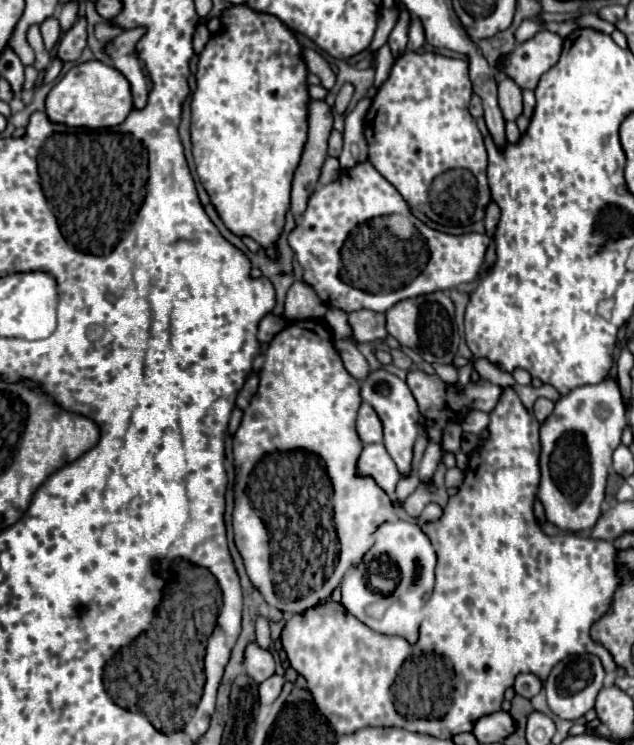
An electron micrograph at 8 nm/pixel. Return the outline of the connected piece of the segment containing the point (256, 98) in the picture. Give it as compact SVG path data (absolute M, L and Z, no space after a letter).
M246 3L242 5L232 5L228 9L222 11L220 15L222 21L222 29L218 33L214 33L210 37L210 41L206 43L206 47L202 49L202 53L198 55L198 71L196 71L196 91L192 95L192 155L196 161L196 173L200 177L202 187L208 191L210 201L214 205L214 209L218 211L220 219L224 221L224 225L238 237L250 237L254 239L260 249L268 255L268 257L278 257L278 247L276 241L284 231L284 223L286 223L286 211L290 209L290 187L292 187L292 175L300 163L306 139L308 139L308 103L310 103L310 95L308 95L308 67L304 63L302 57L302 45L296 39L294 31L290 27L286 27L278 17L270 15L270 13L262 13L262 11L254 11L252 7L248 7Z

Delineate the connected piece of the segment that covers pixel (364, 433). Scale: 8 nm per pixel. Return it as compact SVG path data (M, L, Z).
M368 403L360 405L358 419L356 419L356 431L362 439L362 443L380 443L382 441L382 421Z

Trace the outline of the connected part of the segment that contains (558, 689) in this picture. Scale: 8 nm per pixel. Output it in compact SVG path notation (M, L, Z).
M584 653L584 655L572 655L566 657L564 661L560 661L552 673L546 679L546 697L548 697L548 705L552 709L552 713L556 713L562 719L578 719L582 717L586 711L590 711L594 707L594 701L600 693L600 689L604 687L604 667L600 663L600 659L596 655Z

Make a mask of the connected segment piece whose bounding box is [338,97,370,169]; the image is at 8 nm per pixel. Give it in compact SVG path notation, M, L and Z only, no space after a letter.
M364 97L354 111L346 115L346 125L344 125L344 149L340 159L342 169L352 169L358 163L364 163L368 153L366 153L366 139L362 133L362 119L370 107L370 99Z

